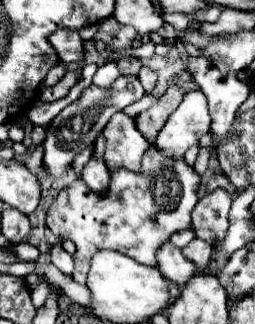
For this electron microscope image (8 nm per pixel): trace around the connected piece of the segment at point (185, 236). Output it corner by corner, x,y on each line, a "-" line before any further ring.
193,229
177,231
175,235
171,235
171,241
173,241
177,247
185,247
185,245
189,245
191,239
195,239
195,231
193,231

